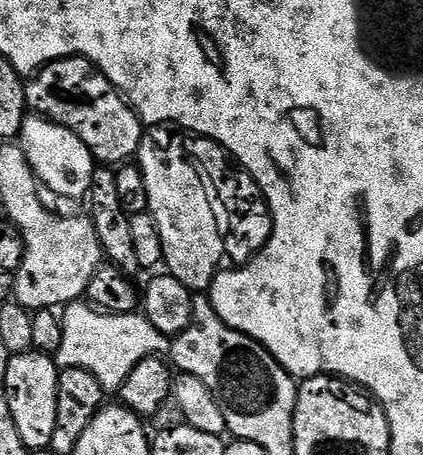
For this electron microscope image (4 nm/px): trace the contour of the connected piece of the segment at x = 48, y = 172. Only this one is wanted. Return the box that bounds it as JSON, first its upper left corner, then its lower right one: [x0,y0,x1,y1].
[16,114,98,199]

